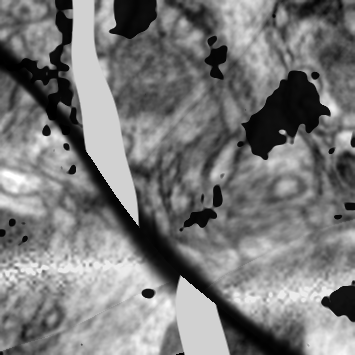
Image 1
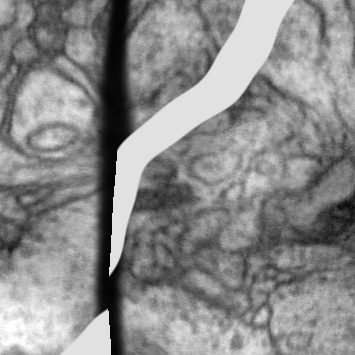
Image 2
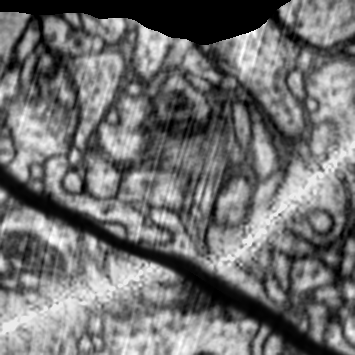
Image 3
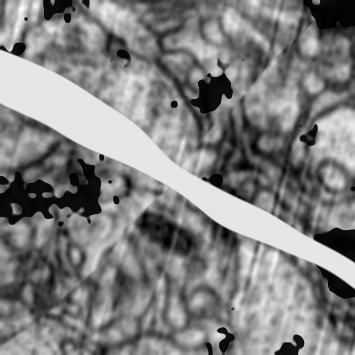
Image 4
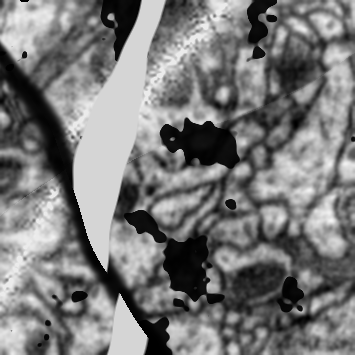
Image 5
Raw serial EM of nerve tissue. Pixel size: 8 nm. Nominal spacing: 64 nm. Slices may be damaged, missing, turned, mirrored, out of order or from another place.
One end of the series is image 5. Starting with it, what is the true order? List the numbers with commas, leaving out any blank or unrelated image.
5, 1, 3, 2, 4

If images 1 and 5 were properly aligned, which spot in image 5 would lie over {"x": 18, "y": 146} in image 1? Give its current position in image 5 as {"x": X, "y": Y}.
{"x": 236, "y": 186}

